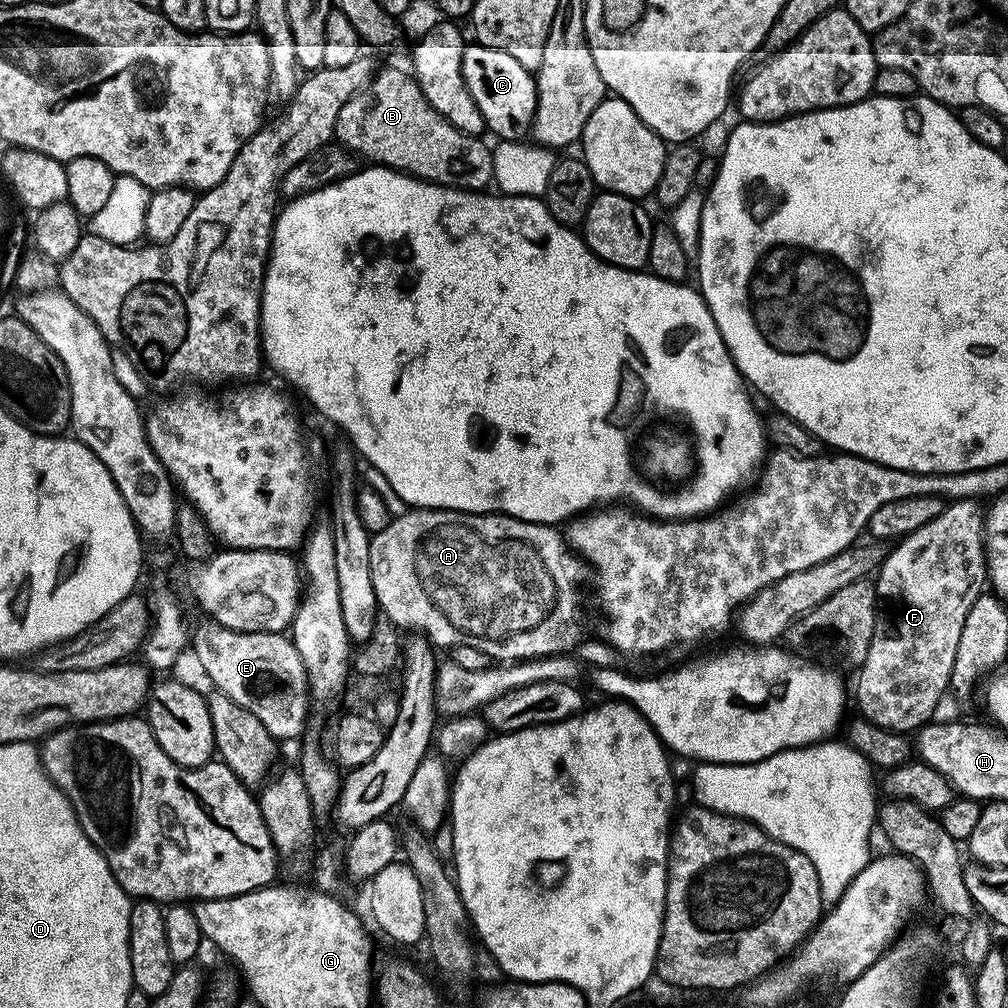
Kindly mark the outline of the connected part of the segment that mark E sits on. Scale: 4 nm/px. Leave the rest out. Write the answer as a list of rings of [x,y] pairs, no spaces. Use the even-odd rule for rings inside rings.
[[[215,622],[207,623],[197,632],[195,629],[190,648],[196,651],[201,670],[212,679],[211,687],[250,710],[277,741],[298,735],[308,716],[310,685],[306,666],[291,639],[278,632],[235,632]]]

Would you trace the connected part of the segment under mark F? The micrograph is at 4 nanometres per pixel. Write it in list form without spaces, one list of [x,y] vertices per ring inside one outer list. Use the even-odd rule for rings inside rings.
[[[953,500],[938,514],[938,518],[934,518],[930,522],[926,522],[926,526],[922,526],[918,530],[914,530],[909,536],[903,537],[895,545],[896,548],[887,553],[883,564],[880,565],[874,576],[874,587],[877,597],[888,607],[888,612],[881,611],[879,613],[876,625],[874,626],[874,634],[870,638],[870,650],[866,650],[866,662],[862,662],[856,676],[856,704],[860,707],[859,715],[869,720],[872,724],[884,728],[888,732],[896,732],[903,734],[912,734],[924,727],[933,719],[932,716],[936,712],[936,707],[940,704],[944,692],[949,691],[952,681],[952,670],[954,668],[954,654],[958,654],[958,637],[962,634],[962,622],[966,622],[966,614],[970,610],[970,606],[974,606],[974,602],[982,595],[986,588],[986,577],[988,574],[988,565],[984,563],[984,513],[979,500]]]

